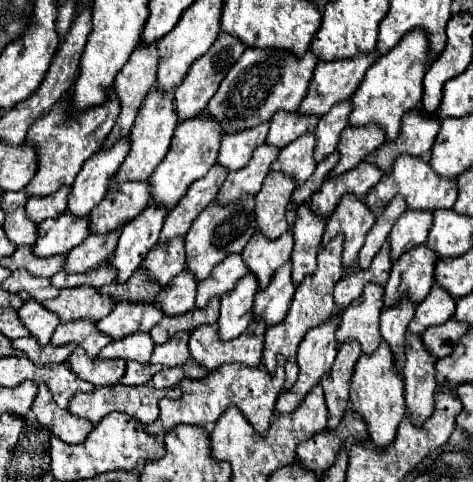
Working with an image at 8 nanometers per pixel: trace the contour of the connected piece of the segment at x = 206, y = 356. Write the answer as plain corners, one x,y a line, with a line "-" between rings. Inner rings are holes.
264,321
250,323
244,335
222,341
218,339
218,325
202,325
190,335
190,355
192,359
206,367
206,371
216,371
226,363
242,363
246,367
258,367
262,361
264,347

